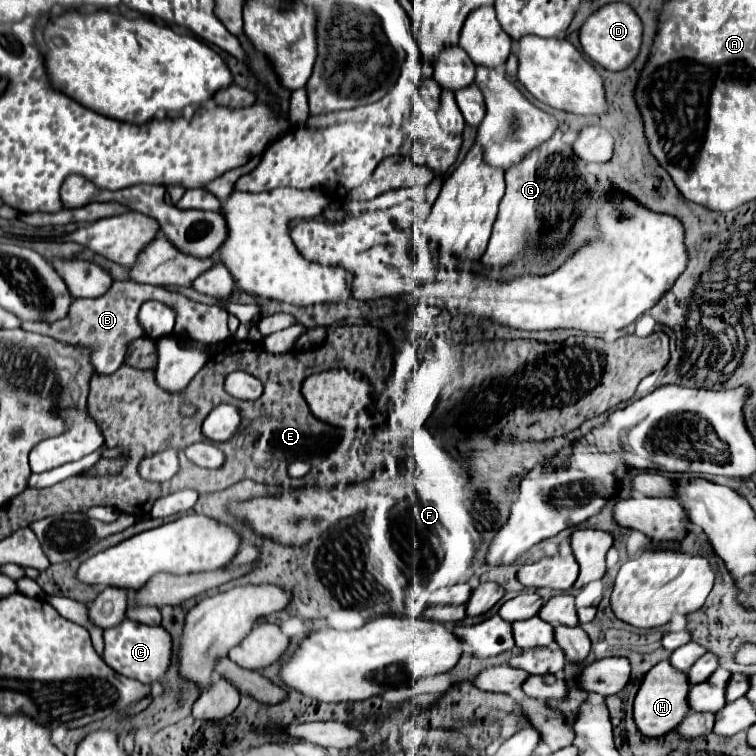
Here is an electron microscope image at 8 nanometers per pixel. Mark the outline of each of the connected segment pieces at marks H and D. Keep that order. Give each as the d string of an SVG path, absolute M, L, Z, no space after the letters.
M668 660L656 664L642 680L640 690L634 700L634 722L644 736L662 736L680 724L680 720L688 714L686 694L688 694L688 678L686 672L680 672L670 666Z
M612 2L598 8L594 14L590 14L584 20L580 28L582 50L602 68L610 68L610 70L626 68L636 58L640 50L640 42L642 42L642 22L634 14L634 10L624 2Z

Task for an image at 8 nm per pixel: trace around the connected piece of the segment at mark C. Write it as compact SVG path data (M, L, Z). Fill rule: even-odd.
M122 620L118 626L104 630L104 662L126 678L134 678L142 684L154 684L170 666L172 640L162 626L146 626L132 620Z

